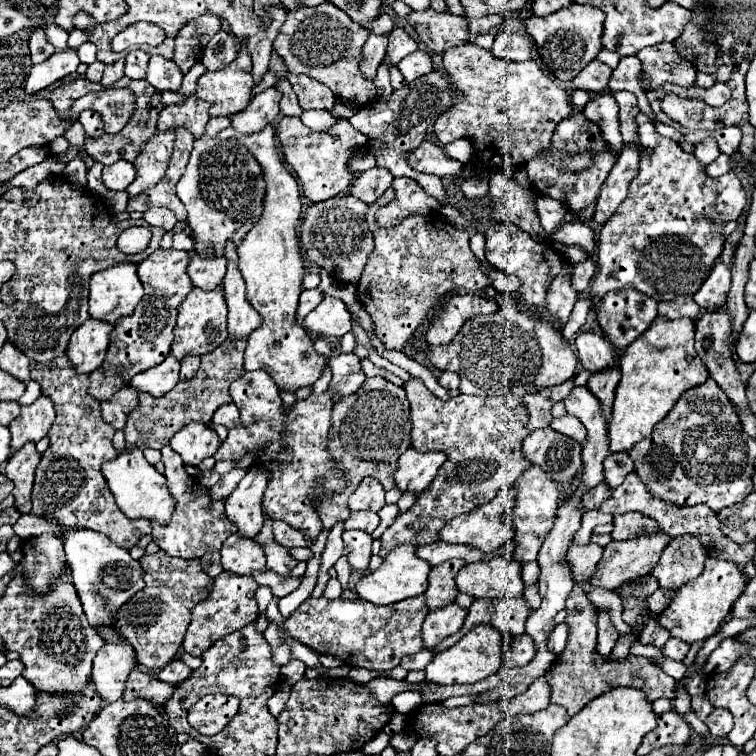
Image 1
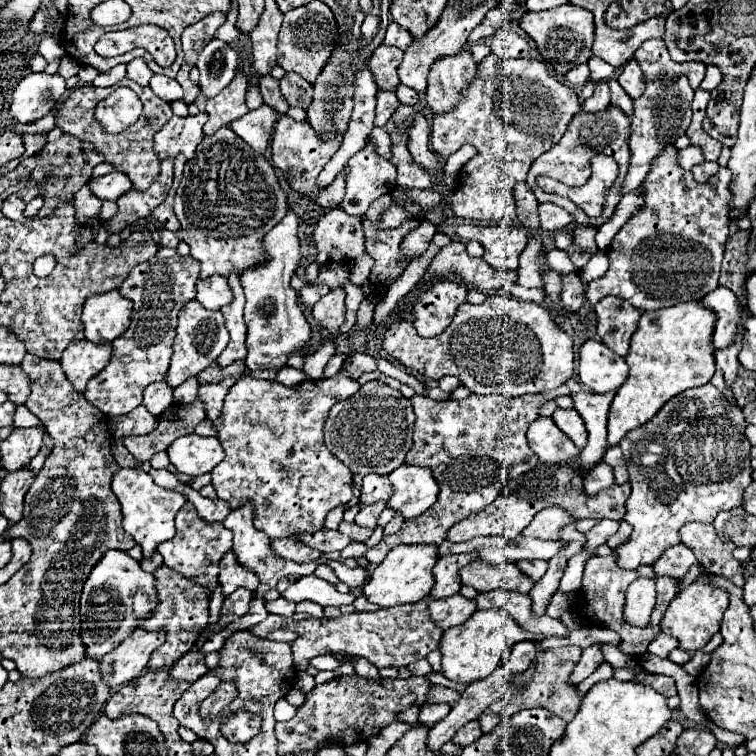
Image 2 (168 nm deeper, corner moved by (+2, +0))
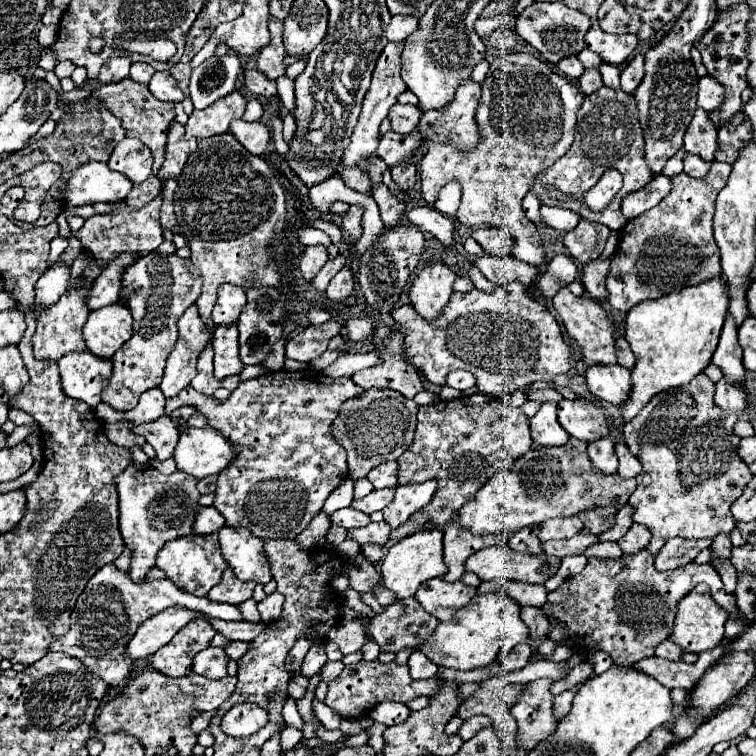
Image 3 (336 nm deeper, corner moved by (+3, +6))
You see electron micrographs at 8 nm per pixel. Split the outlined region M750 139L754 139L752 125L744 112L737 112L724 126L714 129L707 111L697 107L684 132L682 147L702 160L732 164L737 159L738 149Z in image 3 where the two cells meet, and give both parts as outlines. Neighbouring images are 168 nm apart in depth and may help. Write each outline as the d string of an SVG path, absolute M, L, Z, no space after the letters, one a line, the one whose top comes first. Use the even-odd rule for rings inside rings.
M697 107L693 120L684 132L682 147L686 152L700 156L702 160L714 161L714 154L718 148L717 135L718 129L714 129L708 120L707 111Z
M737 112L736 116L732 116L728 123L718 129L718 148L714 161L732 164L737 159L738 149L750 139L754 139L750 120L744 112Z

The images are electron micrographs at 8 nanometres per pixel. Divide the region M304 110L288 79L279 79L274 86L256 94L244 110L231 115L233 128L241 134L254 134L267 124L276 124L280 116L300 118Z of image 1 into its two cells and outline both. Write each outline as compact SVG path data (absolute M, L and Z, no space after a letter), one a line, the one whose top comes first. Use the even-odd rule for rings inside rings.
M282 78L279 79L275 85L280 89L282 94L279 103L281 116L300 118L304 113L304 110L300 107L300 103L298 103L298 97L296 97L296 92L294 92L290 81Z
M276 85L266 88L252 97L244 110L231 115L231 125L241 134L254 134L263 130L267 124L276 124L281 116L281 98L282 94Z

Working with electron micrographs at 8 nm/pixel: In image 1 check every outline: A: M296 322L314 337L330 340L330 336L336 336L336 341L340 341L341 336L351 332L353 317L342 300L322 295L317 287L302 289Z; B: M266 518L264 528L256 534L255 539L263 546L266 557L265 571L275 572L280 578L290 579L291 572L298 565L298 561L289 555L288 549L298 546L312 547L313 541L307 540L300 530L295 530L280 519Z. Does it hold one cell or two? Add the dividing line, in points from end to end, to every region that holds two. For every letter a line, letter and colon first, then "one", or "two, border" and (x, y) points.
A: two, border (324, 296), (303, 318), (303, 324)
B: two, border (272, 528), (271, 531), (274, 538), (287, 549)

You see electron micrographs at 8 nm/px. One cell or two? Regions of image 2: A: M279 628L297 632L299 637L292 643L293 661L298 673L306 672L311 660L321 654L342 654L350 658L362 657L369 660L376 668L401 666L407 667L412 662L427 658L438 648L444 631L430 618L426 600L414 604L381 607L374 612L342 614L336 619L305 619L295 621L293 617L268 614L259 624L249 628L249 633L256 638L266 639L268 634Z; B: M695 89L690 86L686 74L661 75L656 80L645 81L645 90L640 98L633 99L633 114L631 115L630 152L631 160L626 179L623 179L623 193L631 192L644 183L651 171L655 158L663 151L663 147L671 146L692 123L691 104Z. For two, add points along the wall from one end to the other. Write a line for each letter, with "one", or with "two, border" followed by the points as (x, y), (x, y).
A: one
B: one

